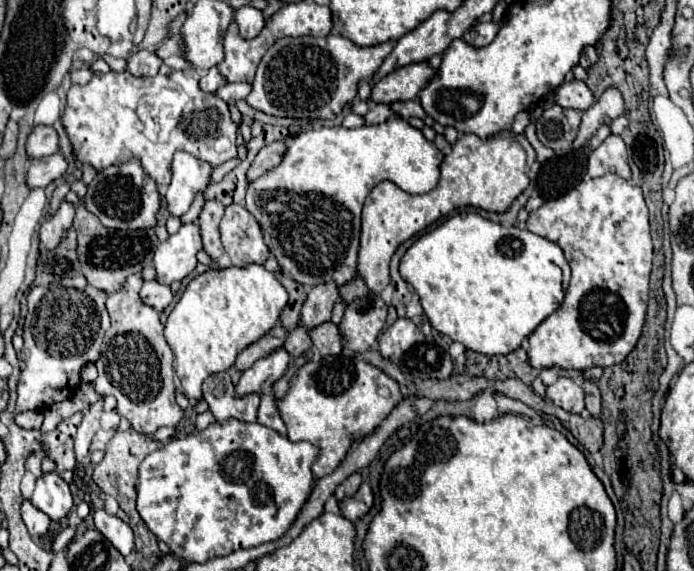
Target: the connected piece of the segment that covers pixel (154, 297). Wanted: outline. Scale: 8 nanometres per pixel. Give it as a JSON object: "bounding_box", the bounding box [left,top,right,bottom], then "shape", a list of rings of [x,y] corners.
{"bounding_box":[140,280,174,310],"shape":[[[154,280],[154,282],[144,282],[140,294],[142,294],[142,300],[144,300],[146,304],[154,306],[156,310],[164,310],[164,308],[174,300],[174,294],[172,294],[170,286],[160,284],[160,282],[156,282],[156,280]]]}

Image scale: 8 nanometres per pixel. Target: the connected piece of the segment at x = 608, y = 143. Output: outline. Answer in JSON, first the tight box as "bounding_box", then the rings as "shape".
{"bounding_box":[588,136,630,178],"shape":[[[608,136],[588,158],[588,174],[592,178],[604,176],[608,172],[614,172],[622,178],[630,178],[630,166],[628,166],[628,152],[626,144],[620,136]]]}

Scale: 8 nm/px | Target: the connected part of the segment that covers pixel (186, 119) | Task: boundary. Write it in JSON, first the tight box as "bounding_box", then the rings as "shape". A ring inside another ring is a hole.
{"bounding_box":[62,64,238,188],"shape":[[[166,64],[160,66],[158,74],[152,78],[136,78],[130,72],[94,72],[94,78],[86,86],[74,84],[68,90],[68,102],[62,116],[66,134],[76,150],[82,164],[90,164],[96,170],[104,170],[112,164],[122,164],[132,156],[140,158],[144,170],[156,180],[160,188],[166,188],[172,176],[172,158],[176,152],[188,152],[198,160],[208,160],[212,166],[236,158],[236,132],[238,126],[230,118],[228,104],[214,92],[200,90],[200,76],[194,66],[184,70],[174,70]]]}

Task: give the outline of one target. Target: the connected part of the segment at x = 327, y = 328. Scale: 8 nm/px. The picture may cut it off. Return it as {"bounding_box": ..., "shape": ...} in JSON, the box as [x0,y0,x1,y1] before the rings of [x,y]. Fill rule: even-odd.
{"bounding_box":[308,322,342,356],"shape":[[[324,322],[322,326],[314,328],[308,332],[314,346],[318,348],[318,352],[322,356],[330,356],[330,354],[340,354],[342,352],[342,338],[338,332],[338,326],[332,322]]]}

